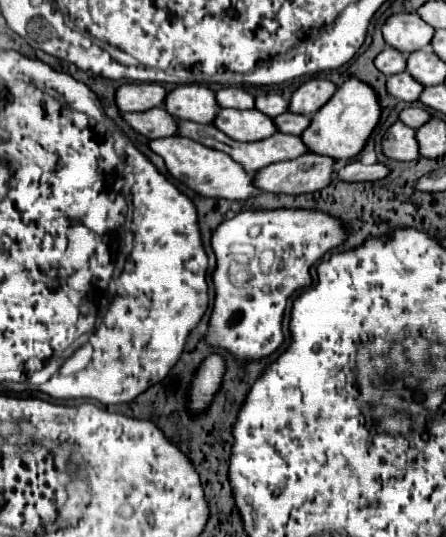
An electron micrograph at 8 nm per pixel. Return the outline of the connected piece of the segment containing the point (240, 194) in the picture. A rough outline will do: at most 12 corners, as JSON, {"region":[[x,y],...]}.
{"region":[[180,135],[150,141],[172,177],[204,197],[246,201],[254,175]]}

